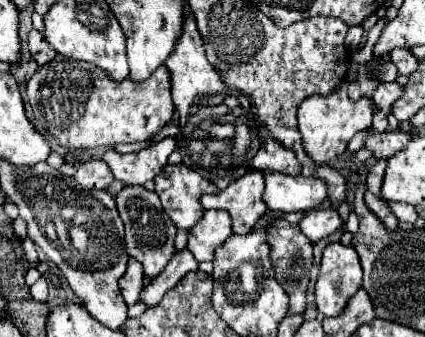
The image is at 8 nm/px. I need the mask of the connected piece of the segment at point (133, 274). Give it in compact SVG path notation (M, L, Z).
M129 259L129 267L125 275L119 279L119 289L127 305L135 305L139 301L139 293L143 289L143 267L135 259Z

